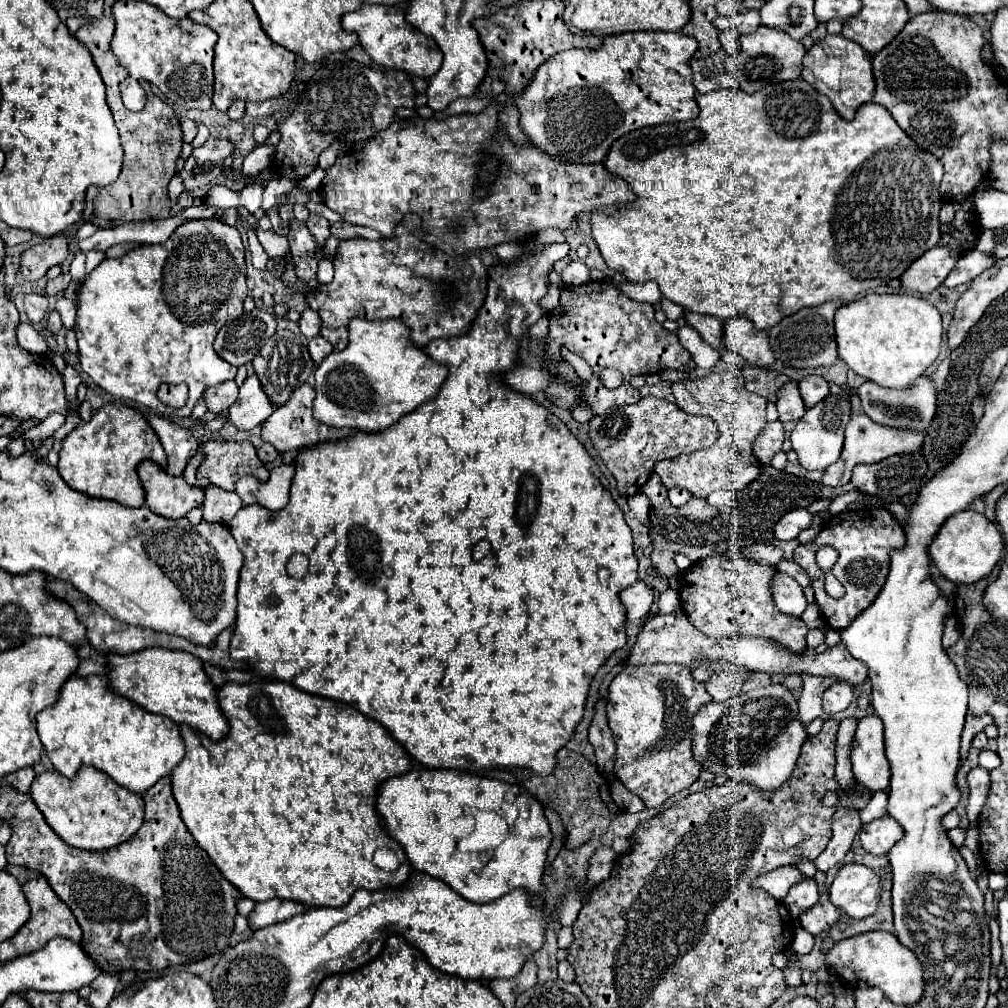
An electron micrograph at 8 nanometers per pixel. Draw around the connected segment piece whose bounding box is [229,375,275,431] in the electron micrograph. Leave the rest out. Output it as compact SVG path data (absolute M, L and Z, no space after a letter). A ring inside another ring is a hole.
M249 375L239 387L239 399L229 409L229 421L239 431L249 431L255 425L261 425L273 411L275 407L269 405L269 399L265 397L265 391L261 389L257 377Z

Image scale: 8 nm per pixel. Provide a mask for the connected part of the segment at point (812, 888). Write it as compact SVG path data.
M803 877L803 881L799 881L797 885L793 885L787 893L787 897L783 899L783 903L787 905L789 913L793 917L799 917L801 911L817 905L819 901L819 889L813 877Z

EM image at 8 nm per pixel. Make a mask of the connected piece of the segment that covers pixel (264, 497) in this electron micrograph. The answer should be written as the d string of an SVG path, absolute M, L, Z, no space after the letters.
M281 465L271 471L269 481L255 477L241 477L237 481L237 495L245 505L259 503L271 511L279 511L289 501L289 485L293 479L293 465Z

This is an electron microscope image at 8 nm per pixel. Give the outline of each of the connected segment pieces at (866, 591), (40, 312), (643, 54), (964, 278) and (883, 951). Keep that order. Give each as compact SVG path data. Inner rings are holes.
M863 507L863 509L857 509L857 511L845 511L845 513L839 513L837 517L829 519L827 523L829 525L825 525L811 543L799 545L795 549L793 561L799 563L807 571L807 575L811 579L811 587L815 589L815 601L821 607L823 619L827 621L829 627L839 631L839 629L849 627L853 623L853 619L859 613L863 613L877 599L877 595L881 593L881 589L887 581L887 575L889 575L891 551L903 549L905 531L893 519L893 515L883 507ZM821 545L833 545L839 551L839 559L833 565L831 573L845 587L845 597L841 597L841 599L833 599L823 587L825 573L815 563L815 551Z
M31 293L25 297L25 311L27 311L27 317L31 319L31 323L41 323L47 309L49 309L49 301L45 295Z
M639 31L607 35L601 49L565 49L547 59L517 97L521 111L519 125L533 145L563 163L601 163L613 139L641 127L689 121L699 115L689 59L697 51L697 41L681 31Z
M977 249L973 251L967 251L959 261L957 265L953 267L953 271L947 275L947 279L943 281L945 287L957 287L961 283L969 283L973 281L973 277L977 277L981 271L985 271L989 265L993 265L995 259L993 255L987 255L987 253L981 253Z
M867 931L835 943L827 955L827 971L857 987L877 987L891 1003L915 1005L923 995L923 969L911 949L905 949L889 931Z

